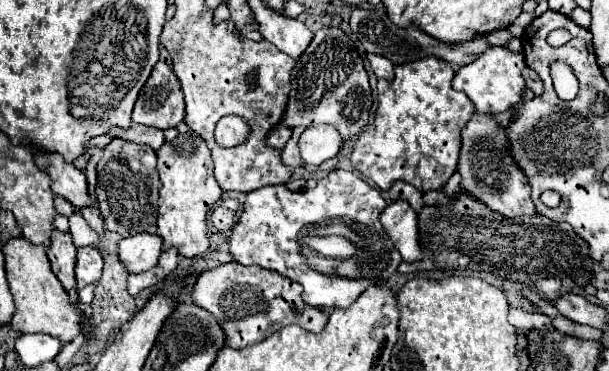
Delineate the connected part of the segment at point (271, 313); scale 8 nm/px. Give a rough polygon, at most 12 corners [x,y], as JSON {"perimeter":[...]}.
{"perimeter":[[238,262],[204,270],[192,290],[226,346],[328,316],[302,286]]}

